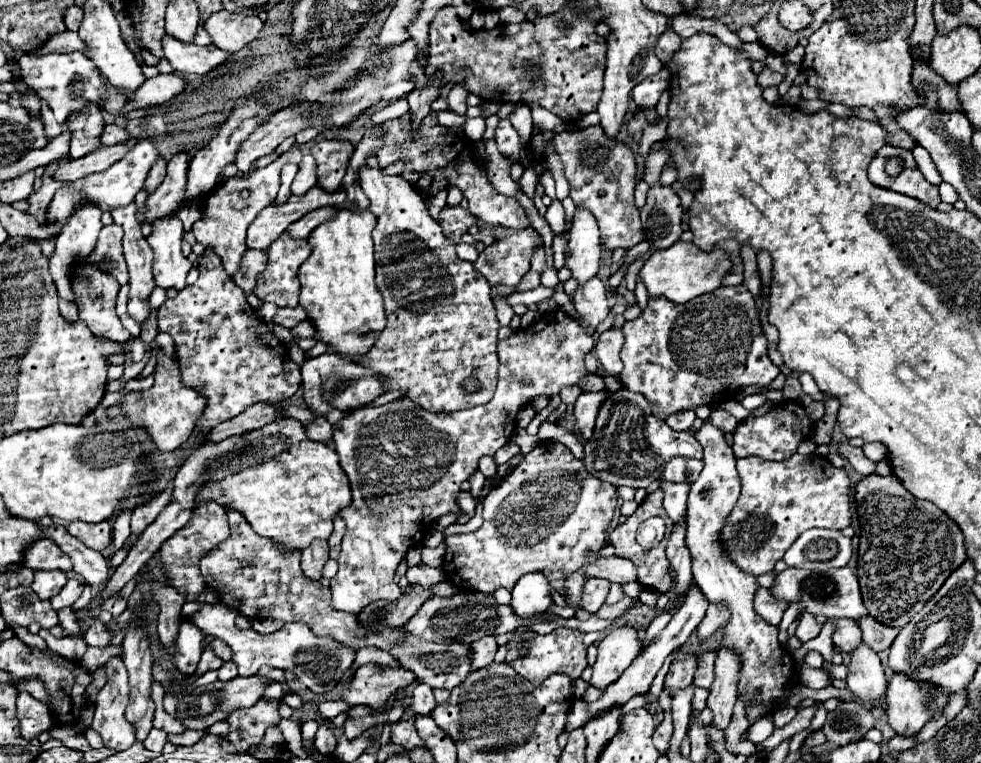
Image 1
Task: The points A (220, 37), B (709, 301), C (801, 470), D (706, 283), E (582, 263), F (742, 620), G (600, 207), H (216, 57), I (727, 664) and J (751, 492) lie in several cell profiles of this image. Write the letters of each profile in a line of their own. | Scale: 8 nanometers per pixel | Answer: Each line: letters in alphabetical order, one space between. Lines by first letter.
A
B
C J
D
E
F
G
H
I

